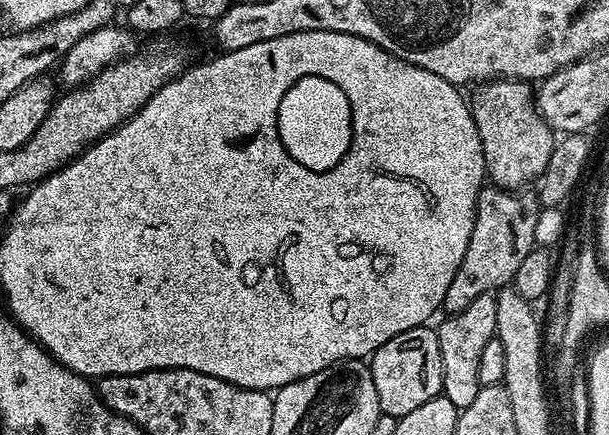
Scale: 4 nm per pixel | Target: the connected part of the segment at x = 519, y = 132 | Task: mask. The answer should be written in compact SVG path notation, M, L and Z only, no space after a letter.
M495 78L478 90L481 91L471 98L471 109L475 128L479 128L479 140L483 144L483 156L488 177L494 185L514 192L525 188L521 186L527 185L528 182L536 183L547 168L547 160L551 160L555 131L541 119L541 115L537 112L534 87L528 82L512 78Z

